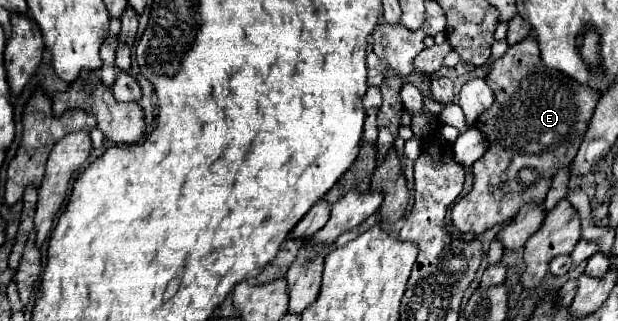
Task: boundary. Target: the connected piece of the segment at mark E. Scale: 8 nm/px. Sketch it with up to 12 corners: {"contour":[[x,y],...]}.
{"contour":[[529,35],[493,63],[489,149],[451,209],[481,235],[541,203],[601,93]]}

